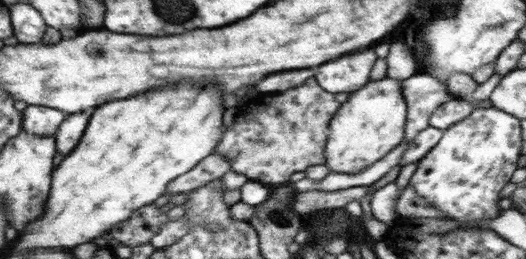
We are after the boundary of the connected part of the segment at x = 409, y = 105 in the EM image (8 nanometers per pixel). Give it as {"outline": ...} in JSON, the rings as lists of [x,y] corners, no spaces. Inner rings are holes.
{"outline":[[[417,73],[401,80],[400,86],[406,105],[402,143],[409,142],[428,126],[428,117],[439,105],[453,97],[460,98],[452,95],[446,84],[425,73]]]}

